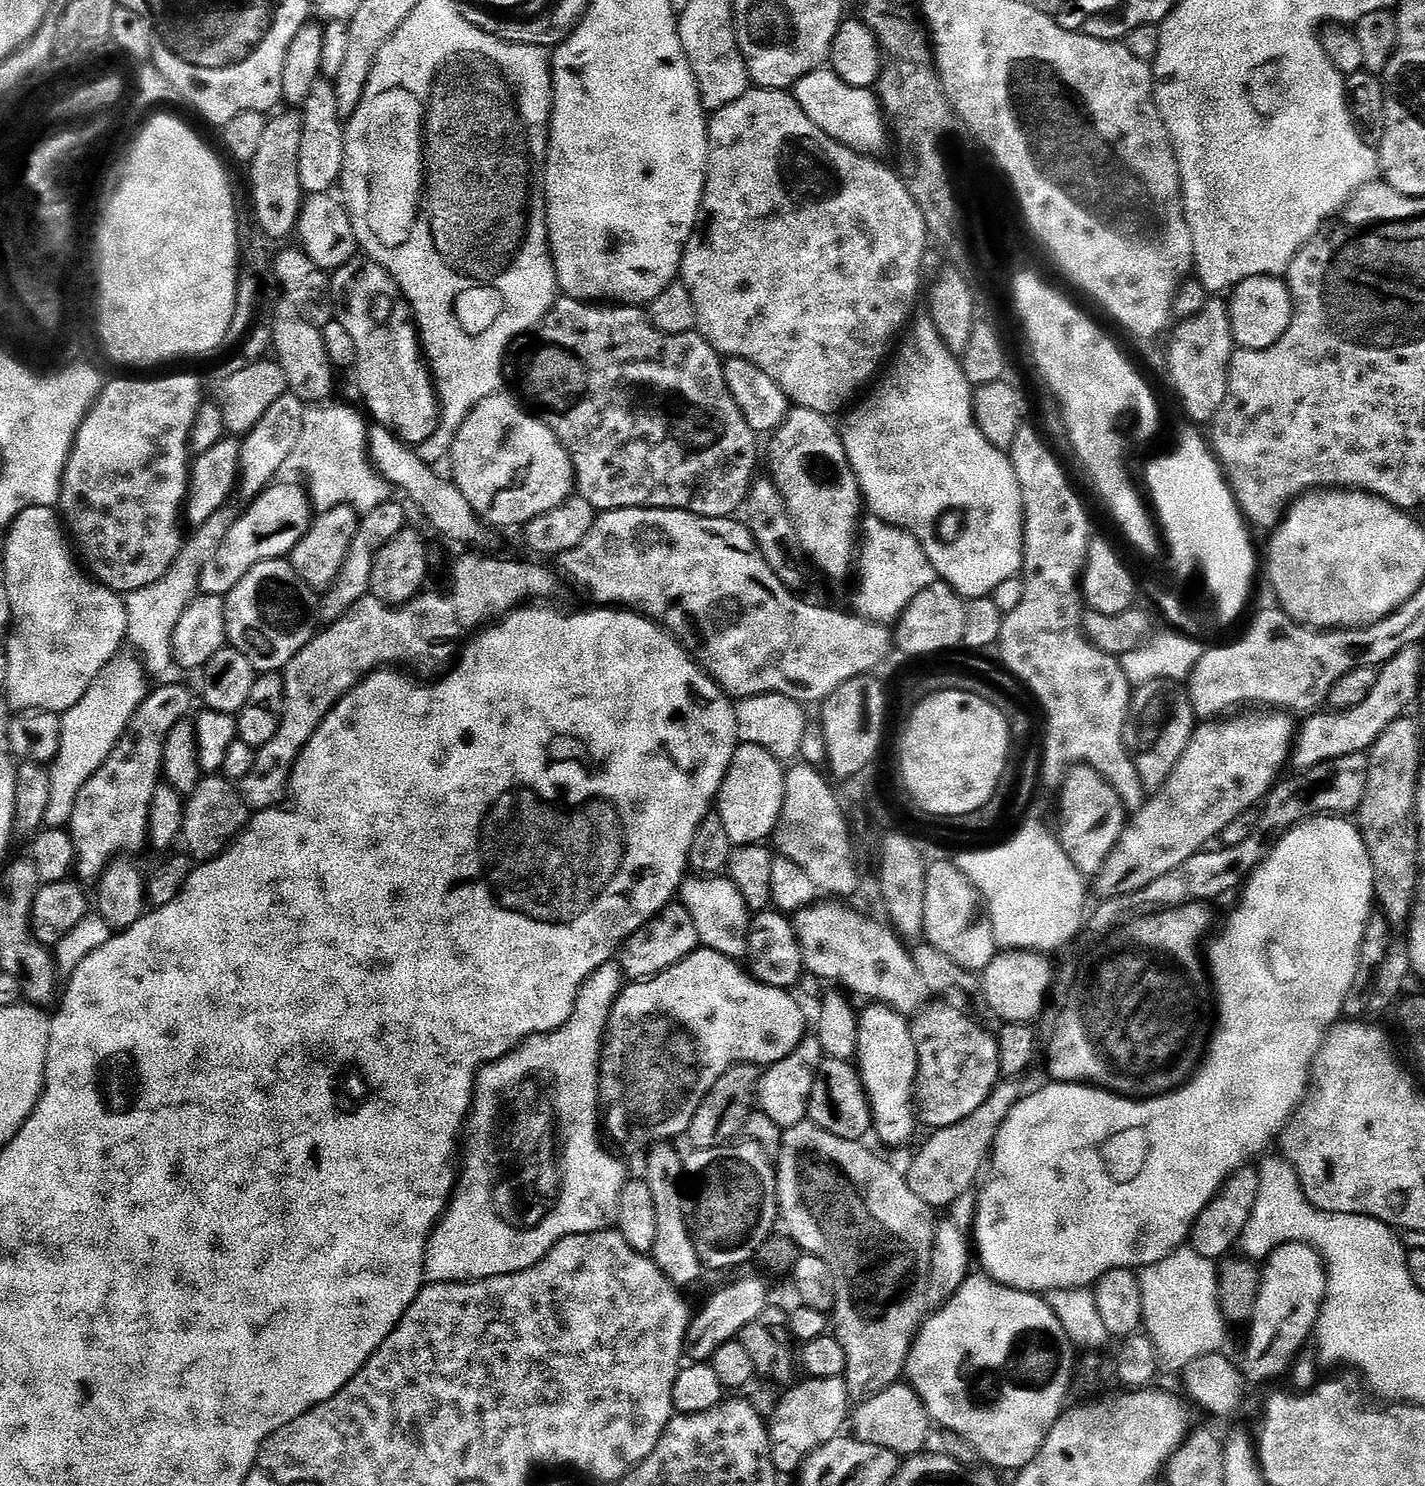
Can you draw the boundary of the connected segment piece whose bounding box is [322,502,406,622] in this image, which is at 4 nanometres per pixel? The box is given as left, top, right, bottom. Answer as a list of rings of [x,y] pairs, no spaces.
[[[389,502],[376,509],[365,512],[360,516],[360,525],[356,531],[354,542],[346,554],[344,564],[335,582],[322,596],[322,616],[325,621],[331,622],[345,616],[359,602],[369,595],[370,574],[374,570],[374,558],[386,546],[386,542],[393,540],[406,526],[404,508],[396,502]]]

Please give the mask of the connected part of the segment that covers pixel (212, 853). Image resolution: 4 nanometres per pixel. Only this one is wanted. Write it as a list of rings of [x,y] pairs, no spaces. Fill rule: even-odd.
[[[208,774],[201,779],[184,805],[184,825],[180,831],[182,844],[193,861],[215,860],[245,828],[248,827],[250,809],[240,797],[239,787],[220,774]]]

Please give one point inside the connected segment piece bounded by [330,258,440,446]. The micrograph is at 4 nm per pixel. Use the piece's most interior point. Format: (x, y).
(392, 372)

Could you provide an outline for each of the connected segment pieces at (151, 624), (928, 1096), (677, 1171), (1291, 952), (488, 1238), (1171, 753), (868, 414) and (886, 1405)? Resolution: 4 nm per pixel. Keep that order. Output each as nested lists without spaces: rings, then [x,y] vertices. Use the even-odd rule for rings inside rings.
[[[227,507],[220,508],[218,514],[214,514],[214,518],[207,520],[203,526],[197,527],[193,531],[196,533],[193,536],[191,533],[185,539],[184,548],[174,562],[174,566],[170,566],[168,573],[158,582],[142,590],[127,593],[123,597],[124,609],[128,615],[127,643],[137,648],[135,651],[139,653],[143,663],[149,669],[160,668],[164,663],[172,660],[174,626],[186,610],[188,603],[196,599],[200,592],[200,575],[204,573],[204,567],[207,566],[208,560],[216,553],[218,546],[232,528],[234,516],[228,511]]]
[[[932,1006],[919,1013],[910,1024],[912,1041],[916,1047],[914,1064],[918,1068],[914,1104],[918,1109],[919,1123],[925,1124],[928,1130],[954,1126],[962,1122],[962,1118],[970,1118],[970,1114],[974,1114],[974,1110],[978,1110],[978,1106],[982,1106],[982,1102],[990,1098],[990,1094],[1002,1080],[995,1035],[981,1028],[963,1011],[960,1012],[954,1008]]]
[[[660,1142],[655,1147],[648,1156],[648,1165],[644,1168],[645,1173],[643,1172],[650,1186],[650,1194],[654,1194],[656,1233],[650,1255],[669,1283],[677,1289],[685,1290],[699,1278],[702,1265],[692,1241],[690,1216],[686,1208],[684,1212],[684,1200],[680,1197],[680,1175],[684,1172],[684,1160],[672,1149],[671,1143]]]
[[[1322,816],[1305,820],[1304,823],[1287,829],[1281,835],[1280,841],[1273,844],[1271,852],[1264,857],[1263,862],[1252,871],[1243,885],[1243,892],[1244,897],[1241,898],[1236,913],[1230,916],[1227,923],[1230,926],[1254,926],[1254,979],[1252,990],[1242,992],[1234,1004],[1234,1008],[1240,1008],[1242,1002],[1242,1014],[1236,1014],[1236,1010],[1234,1014],[1214,1014],[1216,1029],[1209,1041],[1209,1045],[1214,1048],[1214,1056],[1212,1063],[1208,1065],[1209,1072],[1214,1076],[1214,1089],[1209,1093],[1206,1106],[1200,1112],[1164,1112],[1164,1118],[1126,1118],[1126,1098],[1095,1086],[1048,1082],[1045,1088],[1040,1088],[1029,1096],[1027,1093],[1016,1103],[1014,1110],[1010,1110],[1006,1122],[1002,1122],[1002,1130],[998,1130],[998,1138],[990,1157],[992,1177],[983,1181],[984,1189],[982,1184],[976,1202],[974,1248],[978,1253],[979,1263],[980,1260],[984,1263],[983,1271],[991,1279],[1005,1284],[1007,1288],[1016,1288],[1019,1292],[1047,1294],[1054,1290],[1095,1285],[1110,1270],[1139,1270],[1154,1262],[1162,1262],[1162,1258],[1176,1251],[1191,1237],[1198,1214],[1202,1214],[1205,1206],[1218,1195],[1224,1183],[1245,1166],[1251,1165],[1248,1163],[1252,1159],[1255,1161],[1263,1157],[1269,1151],[1268,1143],[1271,1140],[1273,1143],[1279,1137],[1297,1108],[1304,1103],[1304,1097],[1310,1088],[1312,1063],[1316,1061],[1316,1055],[1324,1044],[1329,1028],[1341,1019],[1346,994],[1350,994],[1356,971],[1360,968],[1362,934],[1366,934],[1368,919],[1374,915],[1374,874],[1359,828],[1348,818]]]
[[[610,959],[580,988],[578,998],[574,1002],[574,1010],[568,1021],[553,1032],[539,1032],[537,1036],[529,1036],[523,1044],[519,1044],[512,1052],[507,1052],[501,1060],[485,1064],[476,1074],[476,1085],[472,1091],[472,1110],[466,1121],[466,1140],[468,1136],[468,1153],[464,1156],[464,1169],[459,1169],[458,1179],[452,1189],[452,1195],[440,1217],[431,1236],[428,1237],[426,1254],[424,1255],[424,1278],[428,1284],[466,1284],[470,1280],[485,1280],[502,1274],[514,1274],[522,1270],[530,1270],[562,1238],[587,1232],[603,1232],[611,1229],[616,1223],[618,1214],[618,1194],[622,1194],[622,1186],[630,1179],[630,1172],[624,1169],[624,1164],[616,1156],[611,1156],[609,1149],[597,1145],[595,1123],[602,1116],[600,1110],[600,1051],[606,1048],[606,1033],[608,1031],[608,1015],[619,1001],[621,992],[626,987],[626,977],[615,959]]]
[[[1160,682],[1139,685],[1133,691],[1132,702],[1128,705],[1128,721],[1124,724],[1124,745],[1136,768],[1136,780],[1148,794],[1159,792],[1168,781],[1174,766],[1178,766],[1178,758],[1182,758],[1186,746],[1192,741],[1192,733],[1198,724],[1192,717],[1191,706],[1168,688],[1171,687]]]
[[[921,316],[920,321],[917,319],[911,325],[908,341],[901,346],[900,353],[899,348],[895,353],[892,369],[890,364],[883,373],[884,381],[882,376],[843,417],[842,439],[867,511],[869,508],[875,519],[909,532],[922,546],[937,577],[965,601],[977,600],[992,596],[995,588],[1021,575],[1024,566],[1022,490],[1011,459],[986,442],[986,434],[978,430],[972,409],[973,381],[963,373],[961,361],[942,342],[931,316]]]
[[[897,1382],[861,1399],[860,1404],[851,1409],[850,1432],[855,1439],[870,1442],[874,1446],[882,1446],[895,1452],[901,1458],[923,1453],[930,1440],[930,1421],[917,1394],[904,1382]],[[925,1444],[925,1448],[924,1448]]]

